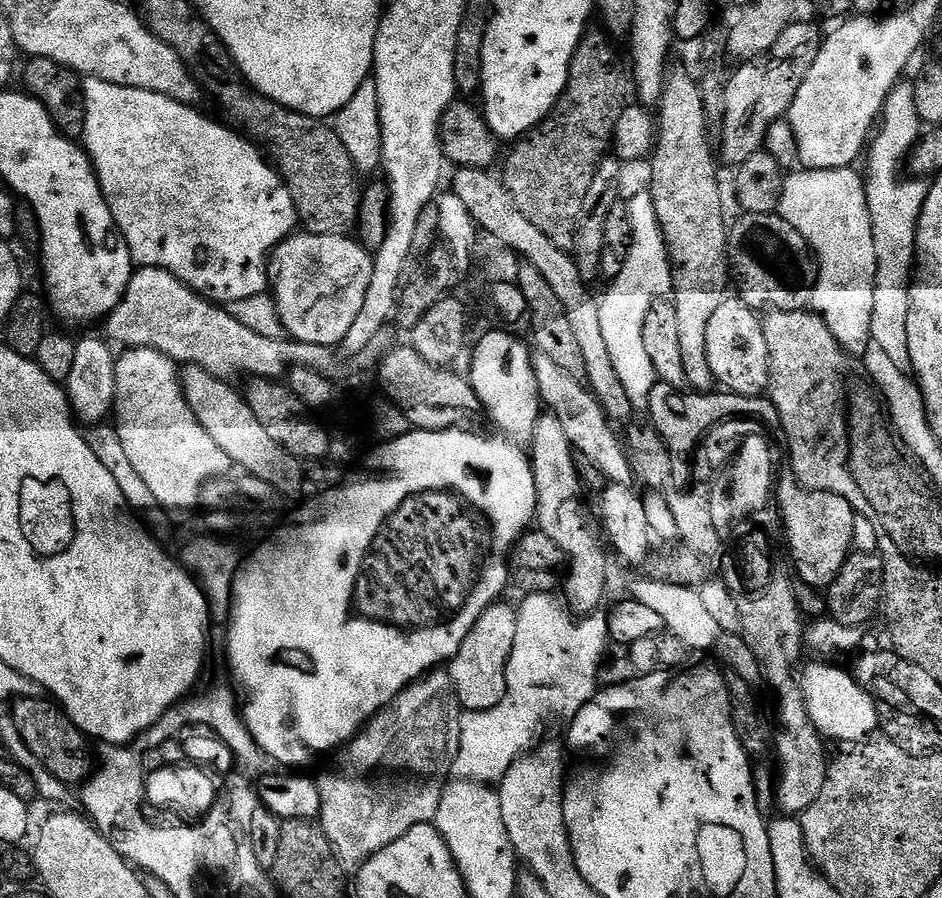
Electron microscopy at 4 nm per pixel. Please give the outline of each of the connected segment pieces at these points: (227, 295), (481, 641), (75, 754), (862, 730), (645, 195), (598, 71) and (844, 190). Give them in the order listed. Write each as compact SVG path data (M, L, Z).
M89 76L83 81L82 87L84 105L86 106L86 126L82 137L82 147L96 170L100 189L110 206L110 214L130 250L133 265L140 268L166 270L177 276L182 283L188 285L192 291L204 297L205 300L211 300L221 306L230 306L242 298L265 295L270 288L270 257L278 245L293 235L298 224L294 198L290 198L290 190L284 185L279 171L266 159L265 153L251 139L245 138L239 131L229 127L227 123L219 124L218 121L196 112L200 110L195 107L179 104L177 100L171 100L168 96L157 92L118 86L93 76Z
M497 602L488 607L474 622L474 630L466 634L466 642L458 654L450 661L452 688L456 692L456 702L464 712L485 712L506 694L506 666L510 662L510 650L514 650L514 634L518 630L516 608Z
M34 697L17 699L12 706L10 715L22 736L22 741L46 770L55 773L69 786L77 786L76 784L80 783L83 785L93 775L92 752L88 749L89 737L65 714L63 707L57 706L51 699Z
M832 662L820 663L824 664L810 665L804 674L802 672L799 681L808 714L820 735L829 741L844 740L840 742L863 742L869 739L875 733L872 731L881 727L878 702L856 681L851 671L843 672L835 668Z
M651 191L638 193L626 205L626 211L632 222L628 255L623 257L622 270L609 283L612 285L608 293L599 297L600 313L602 334L610 350L610 358L614 361L614 370L622 382L622 390L626 390L633 406L644 406L648 403L651 390L658 383L654 362L650 362L650 354L646 354L646 316L657 300L665 299L673 291L672 258L668 254L668 243L664 241L664 229L660 227Z
M585 31L570 66L568 85L560 96L560 100L537 128L526 133L511 145L512 153L503 161L502 179L510 190L510 198L514 198L518 210L550 238L558 247L567 249L576 243L576 230L580 226L580 217L584 215L586 194L592 188L594 174L604 157L609 155L610 141L613 139L618 118L622 118L624 109L630 103L630 76L626 64L620 61L616 53L613 37L607 31Z
M855 167L839 168L838 170L799 170L793 171L791 174L785 175L784 190L780 199L778 209L779 215L787 222L789 229L794 233L797 232L806 243L807 247L820 259L820 277L814 280L812 288L812 299L810 301L811 311L820 316L826 322L826 326L830 326L830 330L838 342L847 352L853 354L863 354L867 350L868 341L872 339L872 319L874 318L874 286L876 285L876 255L874 254L874 230L872 229L872 219L870 218L870 210L868 209L868 195L864 189L866 180L863 175L856 173Z

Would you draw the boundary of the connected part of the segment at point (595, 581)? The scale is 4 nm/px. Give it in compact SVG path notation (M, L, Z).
M551 410L545 411L536 424L536 429L530 441L530 459L536 482L535 523L538 525L539 531L545 532L552 541L558 542L558 546L562 546L562 550L568 555L570 567L562 585L562 596L566 601L566 607L569 612L580 618L593 615L599 609L596 607L602 602L605 603L606 600L604 592L606 590L606 562L609 553L606 551L598 532L598 537L596 537L596 532L592 529L591 522L588 521L588 512L584 509L583 498L580 497L582 485L580 475L576 469L574 449L570 438L566 438L566 430L562 430L562 422Z

